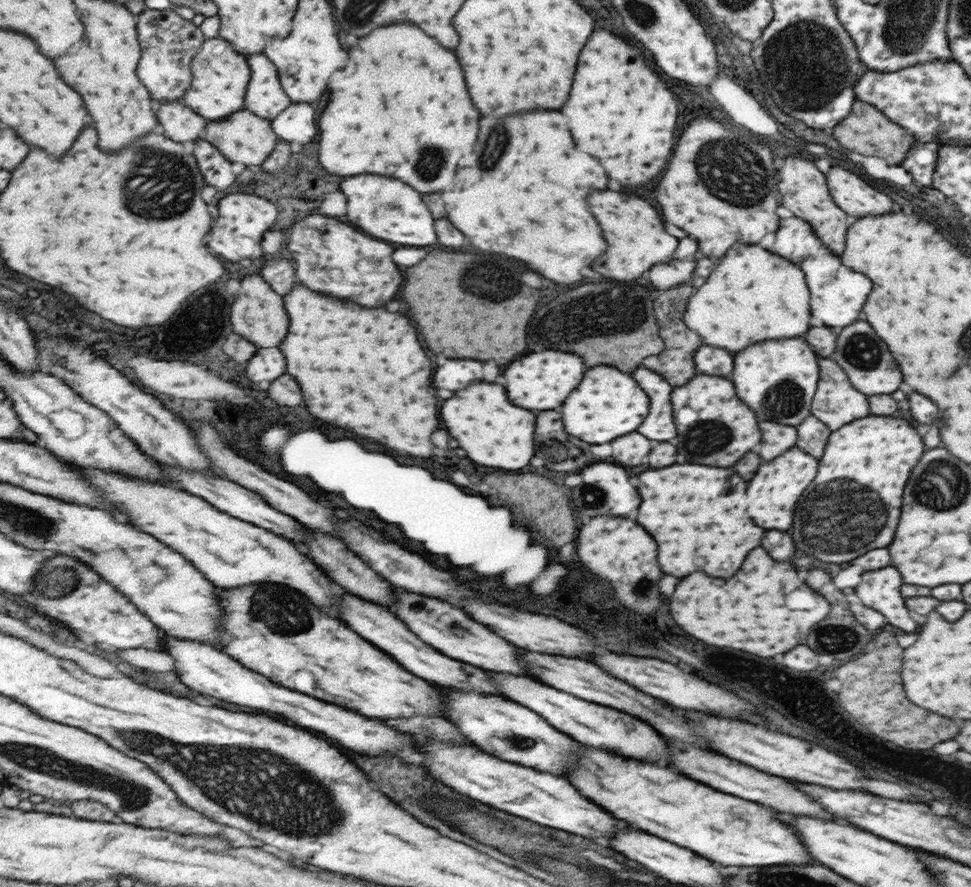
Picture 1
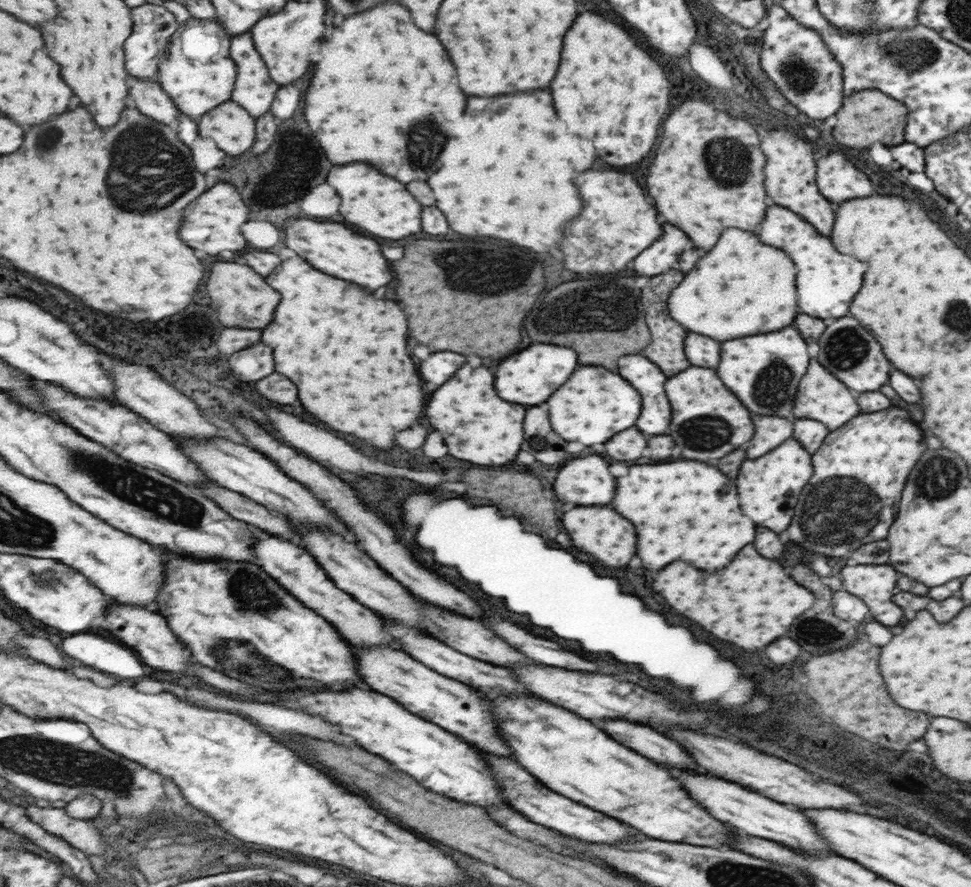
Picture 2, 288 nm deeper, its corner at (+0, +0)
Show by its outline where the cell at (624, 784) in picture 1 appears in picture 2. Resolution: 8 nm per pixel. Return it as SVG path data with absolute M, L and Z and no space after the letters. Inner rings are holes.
M491 694L485 696L489 696L493 704L497 704L501 732L505 732L505 740L509 740L509 746L513 748L513 752L517 752L519 764L527 772L533 772L533 776L537 776L541 784L553 788L553 792L561 792L561 796L569 796L569 800L577 800L577 804L585 804L587 808L597 808L597 812L605 812L605 816L613 816L615 820L621 820L623 824L655 840L721 848L731 834L735 836L731 826L715 820L705 808L691 800L681 784L673 776L669 776L667 770L655 766L653 762L635 754L629 748L623 748L619 742L607 738L607 734L591 726L587 720L533 698L503 698Z

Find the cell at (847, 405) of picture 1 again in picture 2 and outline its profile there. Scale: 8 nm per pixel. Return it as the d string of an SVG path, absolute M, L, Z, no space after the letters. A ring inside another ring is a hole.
M813 358L813 364L809 364L809 376L801 380L797 418L813 418L829 430L835 430L857 414L859 408L849 390Z

